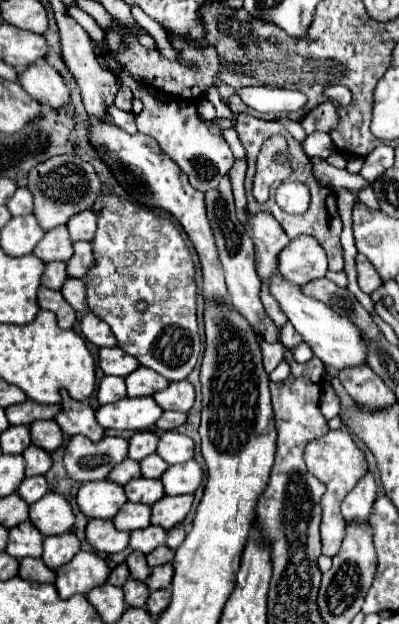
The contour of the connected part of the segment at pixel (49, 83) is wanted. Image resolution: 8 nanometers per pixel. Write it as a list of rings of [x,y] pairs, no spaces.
[[[37,60],[21,70],[17,82],[31,98],[35,98],[43,106],[59,108],[69,102],[69,88],[65,86],[65,80],[45,60]]]

